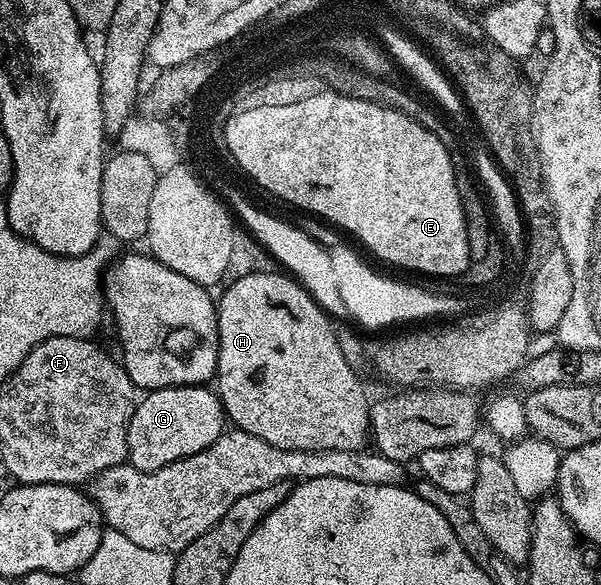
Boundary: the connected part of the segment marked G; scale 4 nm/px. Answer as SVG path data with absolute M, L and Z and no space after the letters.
M175 384L169 388L154 388L139 397L134 414L128 427L128 459L143 472L162 470L162 466L170 466L170 462L178 462L191 452L200 448L209 448L216 439L226 431L226 417L220 397L211 387L202 384Z

